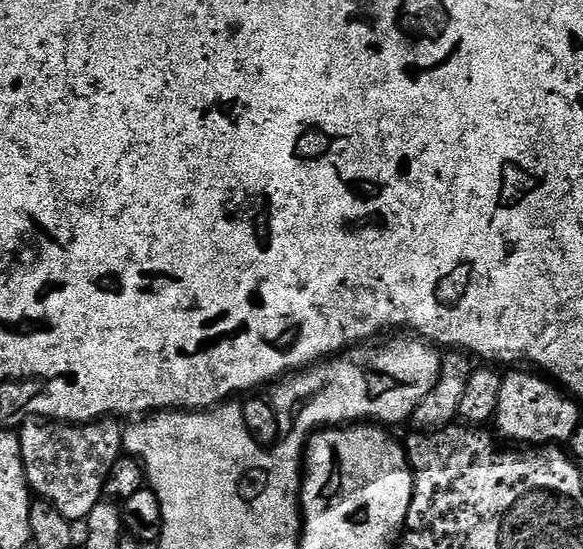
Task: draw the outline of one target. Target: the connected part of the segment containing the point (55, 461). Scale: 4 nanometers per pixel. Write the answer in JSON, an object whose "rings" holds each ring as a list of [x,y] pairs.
{"rings":[[[114,417],[77,425],[53,421],[27,421],[21,424],[17,436],[31,492],[60,509],[64,518],[84,521],[95,505],[103,502],[108,475],[124,455],[122,428],[123,424]]]}

